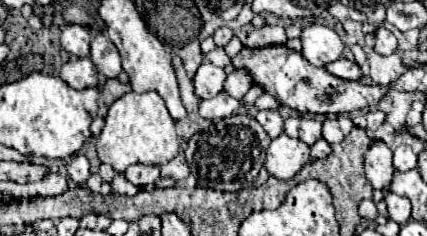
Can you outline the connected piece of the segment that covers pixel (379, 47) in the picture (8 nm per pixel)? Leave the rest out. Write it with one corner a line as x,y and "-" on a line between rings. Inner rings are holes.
377,28
375,32
375,52
383,54
383,56
389,56
397,50
397,38
393,32
389,32
387,28

